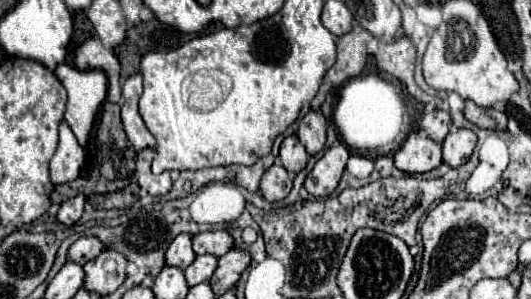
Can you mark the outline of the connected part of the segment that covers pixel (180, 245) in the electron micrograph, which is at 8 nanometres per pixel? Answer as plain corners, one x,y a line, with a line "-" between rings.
178,234
174,242
166,250
166,264
176,268
188,268
194,262
196,254
192,250
192,236
190,234

